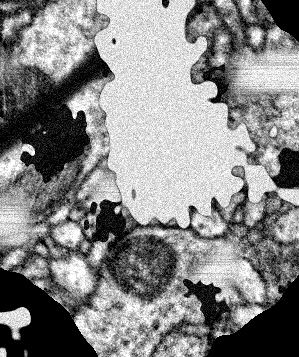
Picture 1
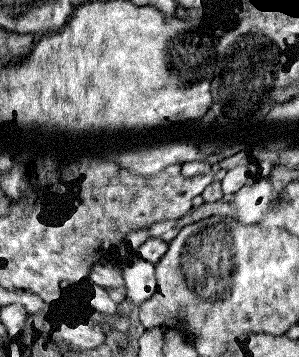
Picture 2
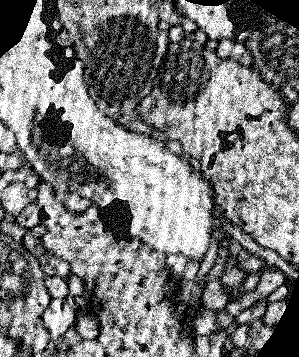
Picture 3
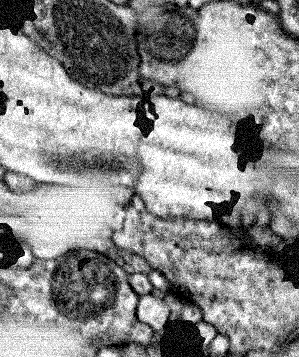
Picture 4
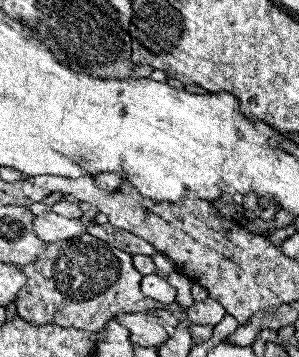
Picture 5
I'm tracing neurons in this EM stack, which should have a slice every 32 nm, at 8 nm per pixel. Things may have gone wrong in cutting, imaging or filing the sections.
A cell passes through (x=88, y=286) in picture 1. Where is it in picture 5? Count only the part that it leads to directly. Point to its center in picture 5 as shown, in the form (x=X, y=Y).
(x=53, y=227)

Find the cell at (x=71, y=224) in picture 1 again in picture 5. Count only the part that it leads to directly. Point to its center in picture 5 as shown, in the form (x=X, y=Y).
(x=72, y=211)

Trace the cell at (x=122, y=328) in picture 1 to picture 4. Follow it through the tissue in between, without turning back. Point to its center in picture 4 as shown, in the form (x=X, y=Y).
(x=83, y=301)

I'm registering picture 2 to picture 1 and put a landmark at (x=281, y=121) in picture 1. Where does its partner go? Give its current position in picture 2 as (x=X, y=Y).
(x=16, y=237)

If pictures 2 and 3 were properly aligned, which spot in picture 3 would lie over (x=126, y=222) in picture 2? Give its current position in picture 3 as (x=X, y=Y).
(x=91, y=273)

